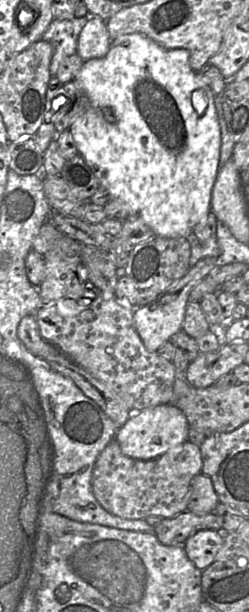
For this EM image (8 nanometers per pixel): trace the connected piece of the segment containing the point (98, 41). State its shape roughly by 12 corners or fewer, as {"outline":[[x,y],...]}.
{"outline":[[91,16],[78,36],[76,54],[102,58],[111,44],[106,21]]}

